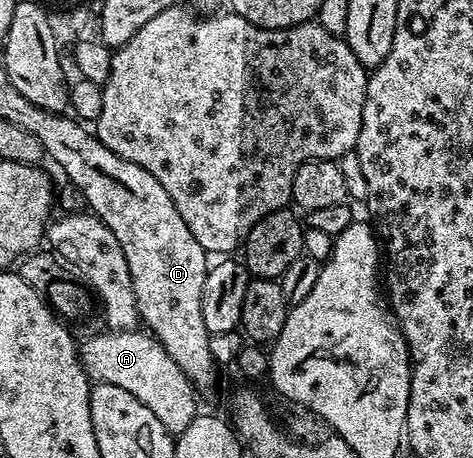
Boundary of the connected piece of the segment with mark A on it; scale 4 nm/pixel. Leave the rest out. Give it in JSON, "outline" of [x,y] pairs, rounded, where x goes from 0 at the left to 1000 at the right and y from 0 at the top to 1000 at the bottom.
{"outline":[[[220,721],[175,749],[171,801],[182,819],[190,830],[252,841],[252,849],[268,849],[277,867],[302,876],[302,884],[311,884],[311,893],[319,893],[319,902],[328,902],[328,910],[345,919],[359,950],[368,954],[383,950],[387,937],[395,937],[395,928],[404,928],[404,919],[421,902],[419,847],[393,823],[387,806],[378,806],[378,797],[362,788],[340,747],[304,721]]]}

